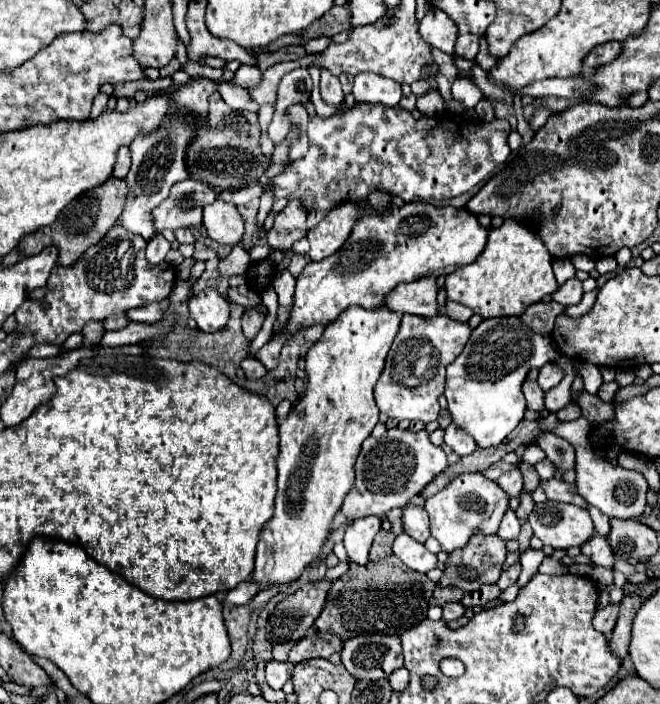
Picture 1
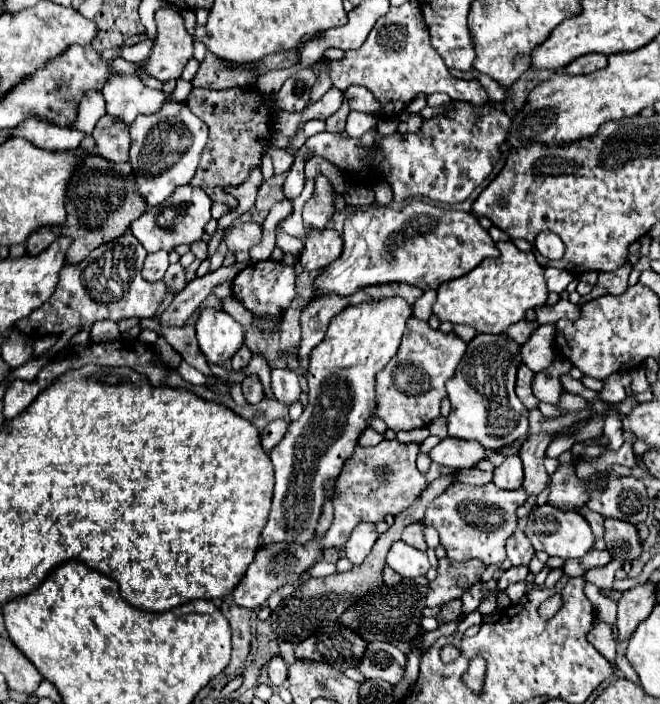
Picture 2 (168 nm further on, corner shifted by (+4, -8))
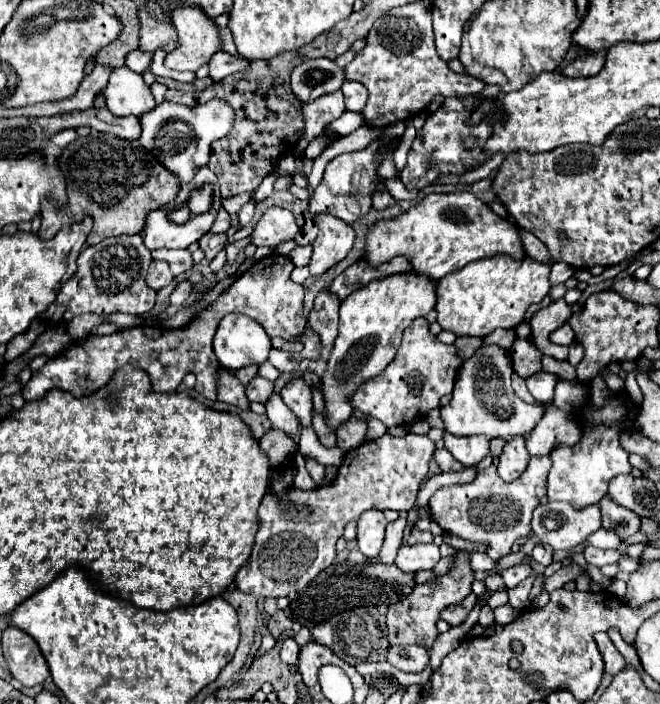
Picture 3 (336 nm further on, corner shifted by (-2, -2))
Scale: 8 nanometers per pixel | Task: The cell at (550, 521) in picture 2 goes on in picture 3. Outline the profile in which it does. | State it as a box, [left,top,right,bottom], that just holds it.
[533,502,601,550]

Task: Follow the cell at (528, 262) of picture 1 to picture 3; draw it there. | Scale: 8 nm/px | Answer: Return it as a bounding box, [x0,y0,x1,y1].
[435,254,551,338]

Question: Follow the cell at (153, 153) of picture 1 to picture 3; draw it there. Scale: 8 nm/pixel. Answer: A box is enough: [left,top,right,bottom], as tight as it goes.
[139,100,233,186]

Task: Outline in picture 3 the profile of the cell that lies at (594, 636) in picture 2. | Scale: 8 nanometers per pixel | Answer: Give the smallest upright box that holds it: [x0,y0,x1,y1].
[595,632,627,674]

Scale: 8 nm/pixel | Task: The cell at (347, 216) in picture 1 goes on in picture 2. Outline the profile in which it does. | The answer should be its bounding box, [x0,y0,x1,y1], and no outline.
[299,230,343,270]

